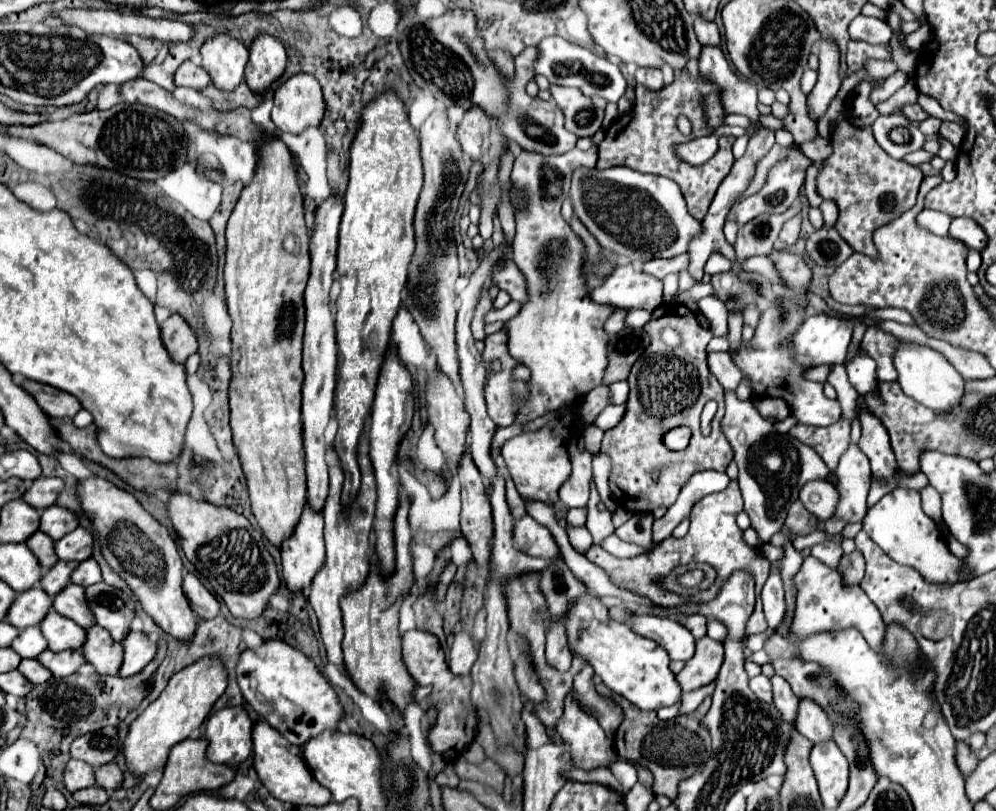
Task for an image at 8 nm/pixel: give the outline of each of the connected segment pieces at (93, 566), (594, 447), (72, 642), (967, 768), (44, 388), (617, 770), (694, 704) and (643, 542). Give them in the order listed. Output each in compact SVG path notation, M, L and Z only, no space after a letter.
M95 559L81 561L79 567L73 571L71 581L77 583L77 585L81 585L81 587L89 587L89 585L93 585L93 583L99 583L99 581L101 581L99 563L97 563Z
M593 425L587 427L587 431L585 431L585 447L587 447L589 453L597 453L599 451L601 437L603 437L603 431L601 429L595 429Z
M55 609L41 621L41 631L49 641L51 651L67 651L67 649L81 649L85 643L85 629L71 623L71 619L59 615Z
M965 743L957 745L957 765L963 771L963 775L969 775L973 771L973 767L977 765L977 755L971 753Z
M25 381L25 389L37 399L37 403L41 405L41 409L53 417L53 419L63 419L63 417L75 417L75 413L81 407L81 403L71 395L65 393L61 389L49 387L45 383L39 381Z
M615 761L609 769L625 789L631 789L637 783L637 769L627 761Z
M715 681L709 683L709 685L705 685L705 687L701 687L701 689L697 689L697 691L685 693L685 695L683 695L683 707L681 707L681 713L691 713L691 711L695 711L695 709L699 707L699 703L701 703L707 695L713 693L713 689L715 689Z
M645 513L645 516L634 514L627 523L615 529L615 535L625 541L633 541L641 547L651 547L652 541L652 524L654 517L652 513Z

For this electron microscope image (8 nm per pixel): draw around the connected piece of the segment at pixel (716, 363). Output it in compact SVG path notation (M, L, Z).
M709 353L709 371L723 385L725 391L735 391L743 379L729 353Z

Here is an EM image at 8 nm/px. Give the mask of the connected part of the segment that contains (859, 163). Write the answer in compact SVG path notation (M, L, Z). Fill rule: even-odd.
M841 111L831 133L831 145L833 155L825 161L825 167L821 169L817 179L819 195L837 203L839 221L835 227L841 233L841 237L857 253L875 257L877 249L871 239L873 231L897 219L915 205L923 173L919 167L913 167L907 161L891 159L875 143L871 127L855 127L851 123L849 111Z

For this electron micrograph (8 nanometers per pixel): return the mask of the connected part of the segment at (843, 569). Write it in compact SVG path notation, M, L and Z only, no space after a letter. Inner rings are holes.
M853 551L851 555L845 555L839 565L839 573L843 575L845 581L851 581L853 585L859 585L865 573L865 559L861 551Z

